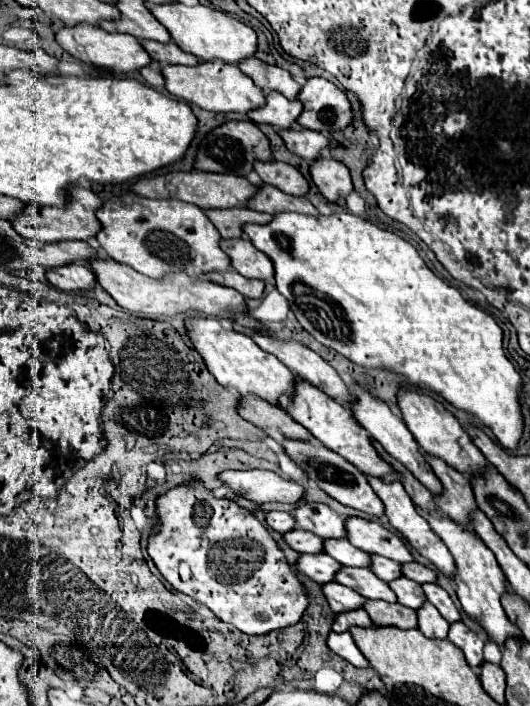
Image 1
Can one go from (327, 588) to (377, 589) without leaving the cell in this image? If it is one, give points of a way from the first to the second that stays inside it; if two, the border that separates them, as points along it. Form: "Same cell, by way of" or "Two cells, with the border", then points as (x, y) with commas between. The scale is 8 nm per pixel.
Two cells, with the border (335, 580), (338, 583), (341, 583), (342, 585), (345, 585), (346, 587), (350, 587), (350, 589), (357, 591), (362, 597), (365, 598)

